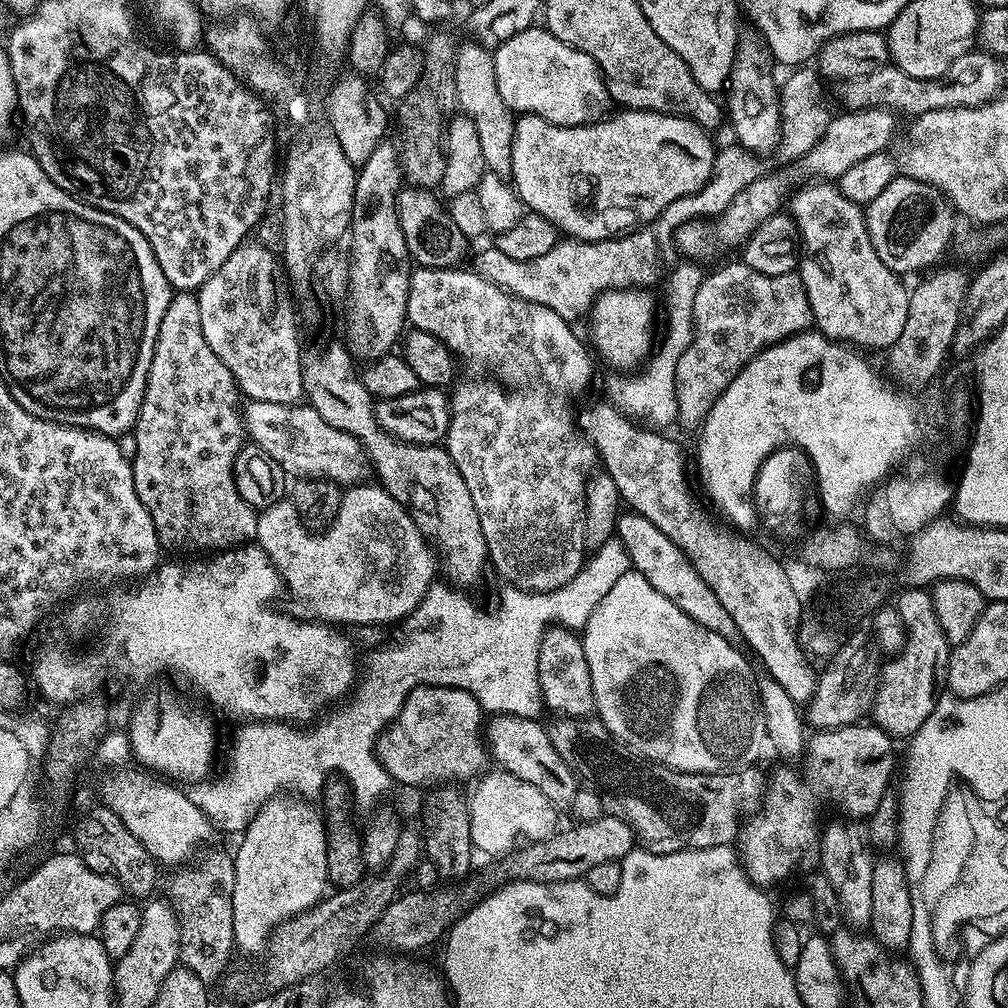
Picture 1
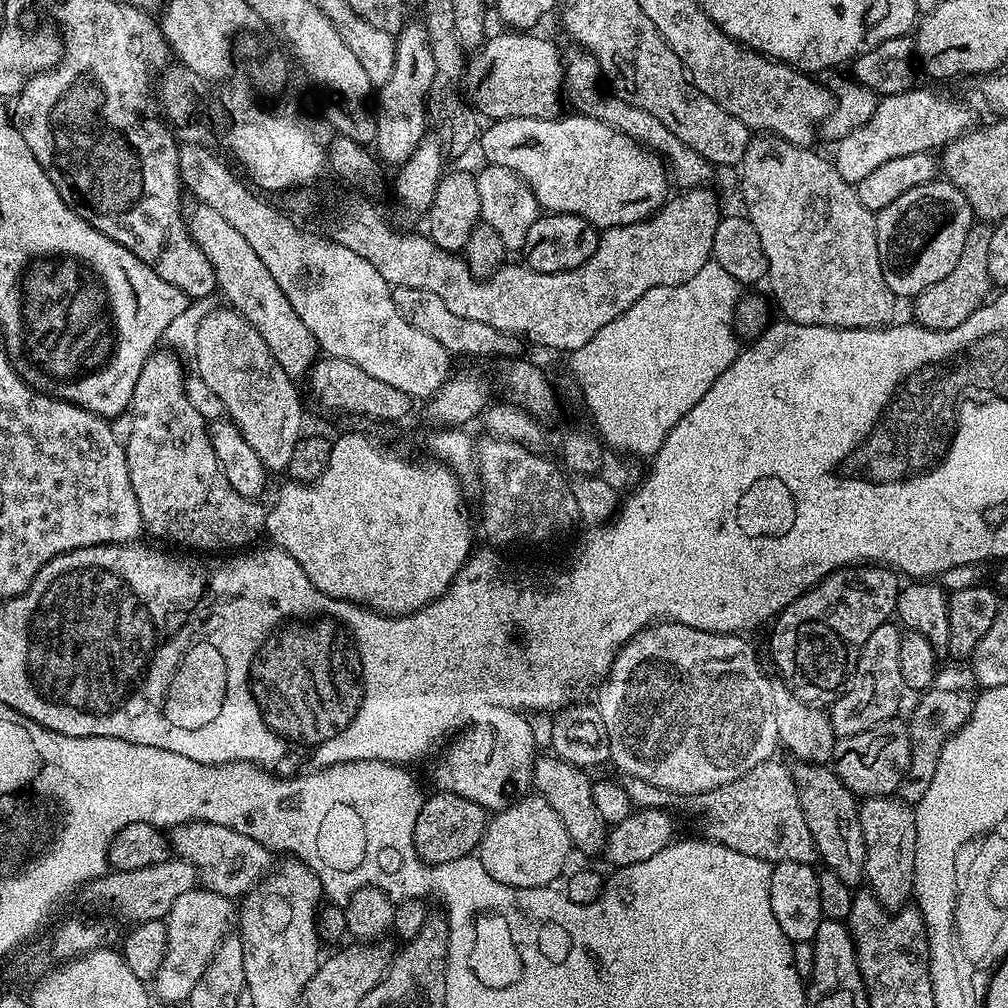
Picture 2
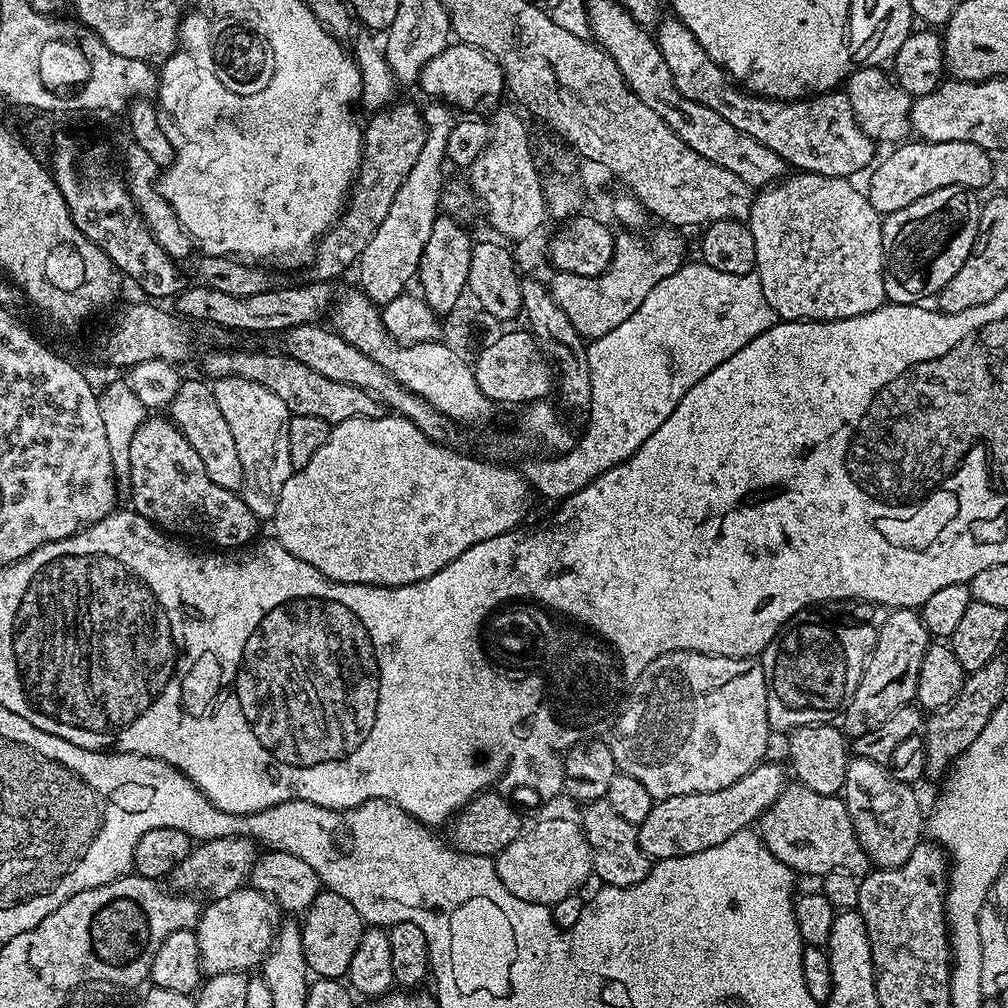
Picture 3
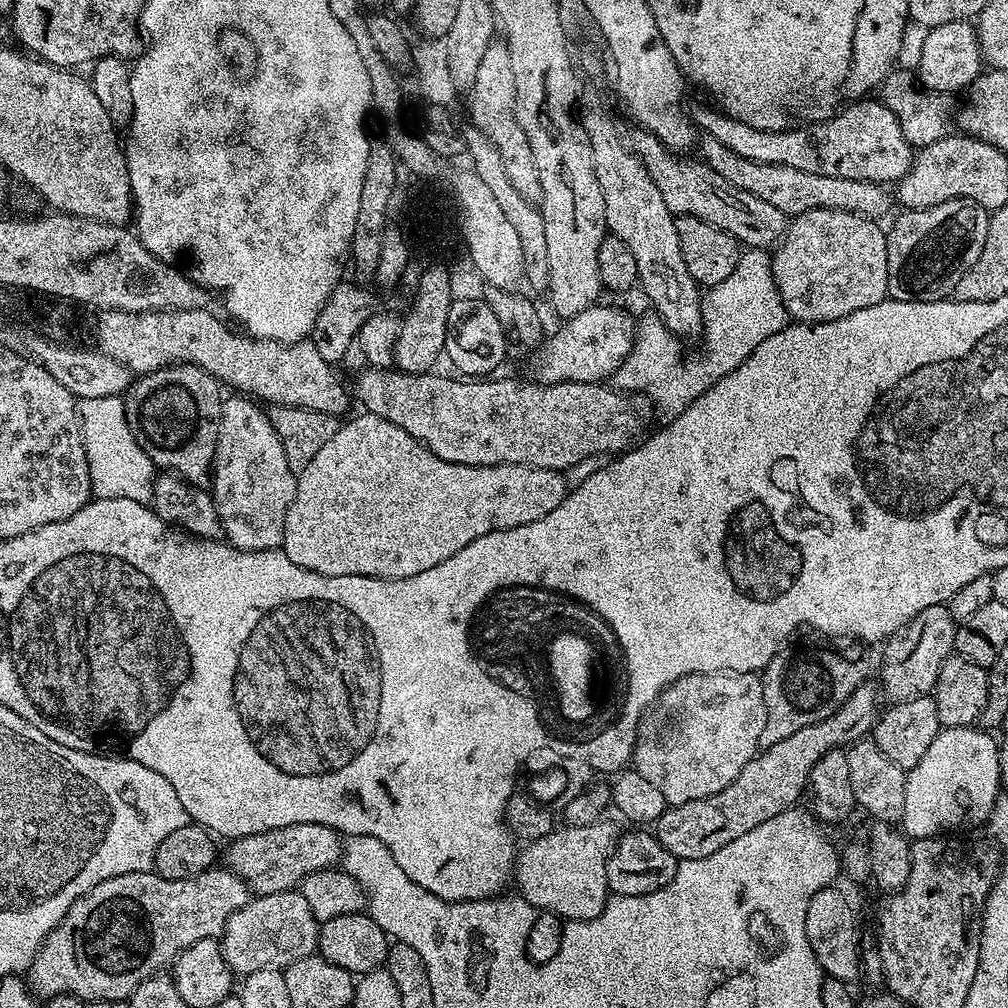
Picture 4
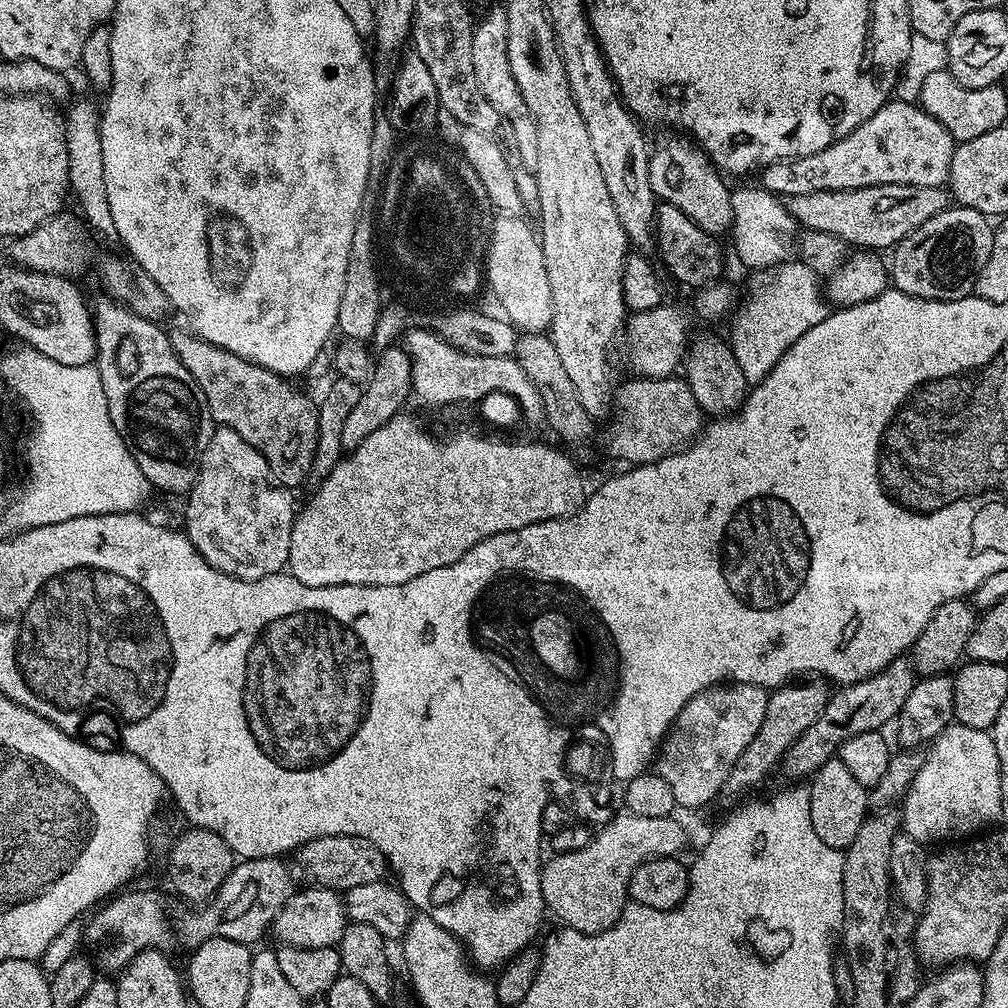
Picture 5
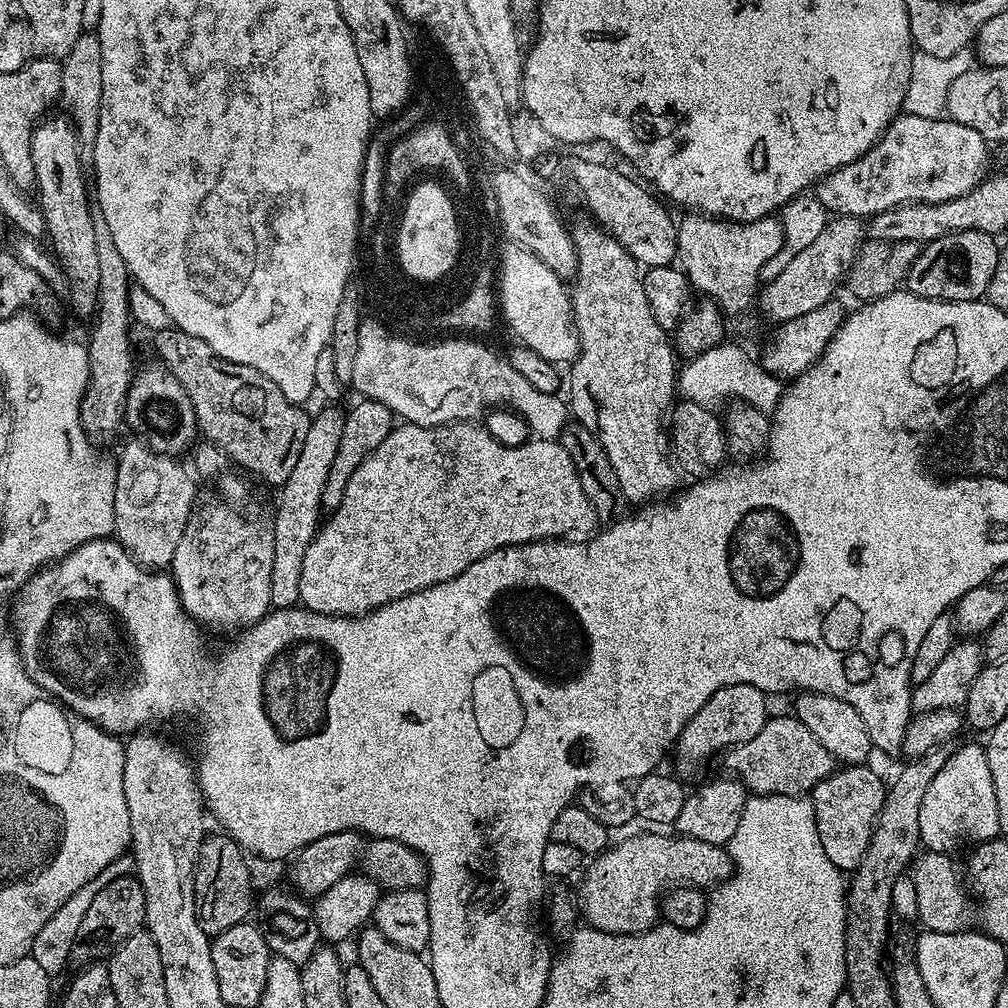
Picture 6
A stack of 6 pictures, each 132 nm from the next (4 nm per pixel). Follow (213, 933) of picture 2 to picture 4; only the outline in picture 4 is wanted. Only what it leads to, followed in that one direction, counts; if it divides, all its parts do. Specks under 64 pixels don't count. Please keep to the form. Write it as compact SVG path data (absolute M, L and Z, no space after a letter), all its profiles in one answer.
M303 891L279 892L249 899L242 910L230 914L222 935L220 949L230 970L240 978L254 974L254 970L289 968L298 958L306 958L317 951L320 924L306 906Z

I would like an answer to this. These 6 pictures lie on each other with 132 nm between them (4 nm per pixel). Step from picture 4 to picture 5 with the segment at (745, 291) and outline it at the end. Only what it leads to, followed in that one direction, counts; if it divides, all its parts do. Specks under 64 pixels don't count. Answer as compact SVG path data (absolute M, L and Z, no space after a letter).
M788 258L775 267L753 271L750 277L752 281L748 284L748 292L752 297L744 309L741 307L731 317L730 347L749 385L755 386L766 378L766 374L770 374L782 354L786 354L786 350L794 346L802 334L806 334L806 330L827 318L830 304L816 273L799 258Z

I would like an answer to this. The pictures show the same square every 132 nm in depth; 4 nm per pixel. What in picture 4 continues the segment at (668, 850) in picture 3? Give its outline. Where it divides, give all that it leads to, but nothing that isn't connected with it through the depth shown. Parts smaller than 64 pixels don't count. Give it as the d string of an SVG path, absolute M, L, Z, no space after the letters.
M875 683L872 684L859 684L854 694L850 694L850 698L846 698L843 706L830 714L830 718L814 722L814 726L802 726L802 730L790 734L790 738L782 738L782 742L774 742L774 746L757 752L754 759L742 766L742 774L738 774L726 790L718 790L718 794L710 798L665 807L654 825L656 841L670 850L677 861L706 858L706 854L722 850L722 846L754 830L754 826L762 826L762 822L774 818L774 814L797 807L801 803L800 795L805 795L808 779L818 758L825 756L832 748L855 744L875 728L882 711L882 692Z

